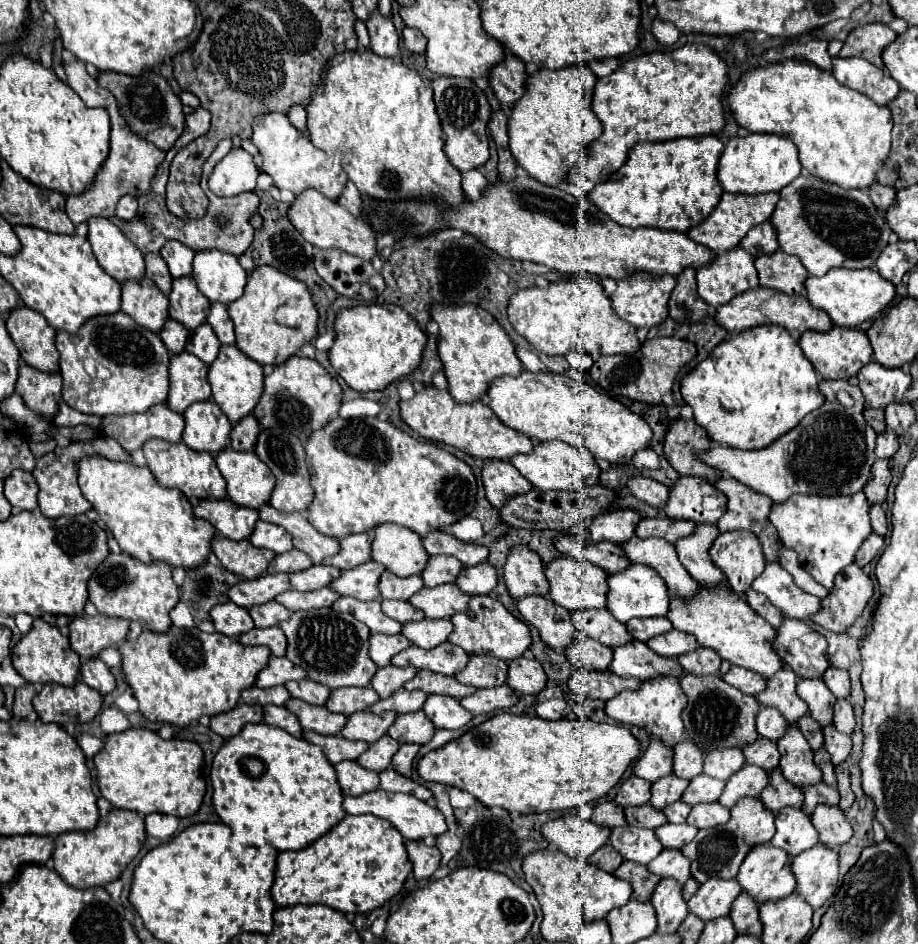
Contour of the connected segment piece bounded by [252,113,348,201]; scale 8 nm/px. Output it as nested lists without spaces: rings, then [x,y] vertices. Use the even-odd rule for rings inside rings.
[[[284,113],[260,115],[254,121],[252,129],[254,129],[252,143],[258,147],[260,155],[264,157],[262,171],[266,171],[274,179],[274,185],[278,189],[288,189],[294,195],[304,193],[304,189],[316,189],[332,201],[336,201],[342,195],[342,191],[348,183],[348,175],[344,173],[344,169],[340,165],[340,157],[328,155],[328,153],[316,149],[310,139],[306,139],[298,129],[294,129],[290,125],[290,121]]]

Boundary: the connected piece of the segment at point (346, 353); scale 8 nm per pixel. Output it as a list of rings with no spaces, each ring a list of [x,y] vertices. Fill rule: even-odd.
[[[358,305],[338,313],[336,341],[328,357],[334,371],[354,391],[382,391],[392,381],[400,381],[420,367],[426,343],[428,335],[398,305]]]

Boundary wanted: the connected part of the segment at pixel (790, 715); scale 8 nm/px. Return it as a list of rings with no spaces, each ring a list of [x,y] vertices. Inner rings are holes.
[[[782,669],[776,673],[776,677],[768,679],[768,687],[764,693],[758,693],[756,699],[764,707],[780,709],[780,715],[790,723],[798,723],[800,717],[808,713],[806,703],[796,693],[796,675],[792,669]]]

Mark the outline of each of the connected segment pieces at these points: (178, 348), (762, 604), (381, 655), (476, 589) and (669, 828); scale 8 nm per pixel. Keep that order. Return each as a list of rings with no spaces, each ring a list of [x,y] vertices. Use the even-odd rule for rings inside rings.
[[[170,319],[164,325],[164,329],[160,331],[160,337],[170,353],[174,353],[174,355],[184,353],[184,343],[188,343],[188,331],[184,329],[184,325]]]
[[[748,589],[746,601],[748,601],[748,605],[750,605],[760,617],[764,617],[774,629],[778,629],[778,627],[782,625],[784,613],[780,613],[780,609],[776,609],[776,607],[768,601],[768,597],[764,597],[762,593],[756,593],[754,589]]]
[[[370,635],[370,657],[380,667],[388,665],[396,653],[408,647],[410,641],[402,635]]]
[[[480,563],[474,567],[466,567],[460,577],[456,579],[456,585],[460,591],[476,597],[476,595],[488,595],[490,591],[496,589],[498,585],[498,575],[496,569],[488,563]]]
[[[666,823],[666,825],[658,827],[654,833],[666,849],[682,849],[686,843],[690,843],[696,837],[698,829],[688,823],[682,823],[682,825]]]

